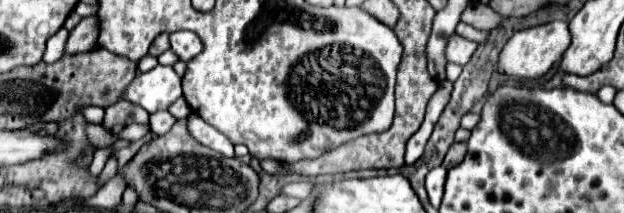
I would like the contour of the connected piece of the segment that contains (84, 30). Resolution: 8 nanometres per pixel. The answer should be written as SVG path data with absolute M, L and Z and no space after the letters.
M99 16L83 18L77 24L77 28L69 34L65 54L79 54L79 52L91 50L97 44L99 32L101 32L101 20L99 20Z

